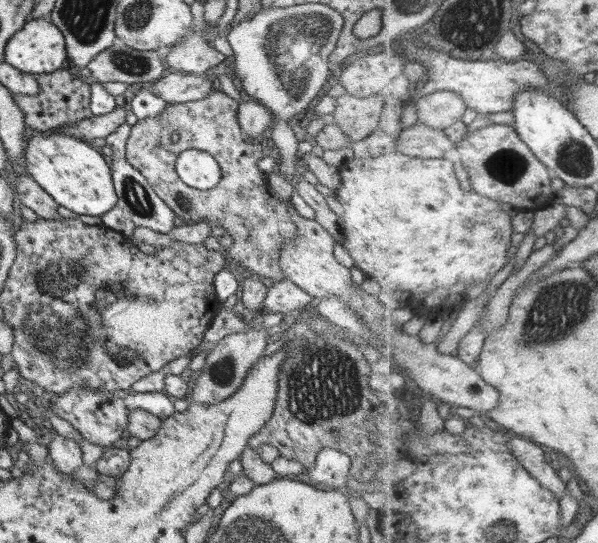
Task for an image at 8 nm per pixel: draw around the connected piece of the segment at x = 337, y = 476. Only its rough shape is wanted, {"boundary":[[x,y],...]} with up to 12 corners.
{"boundary":[[324,447],[310,482],[344,489],[351,466],[346,454]]}

